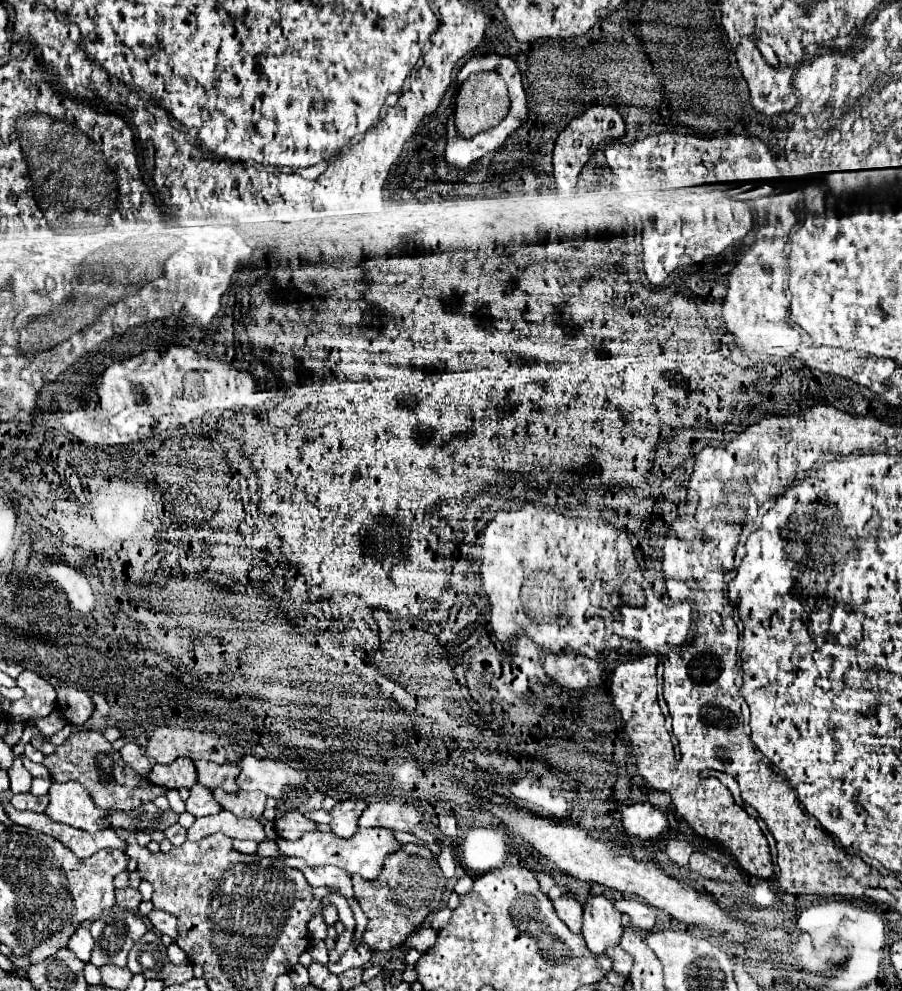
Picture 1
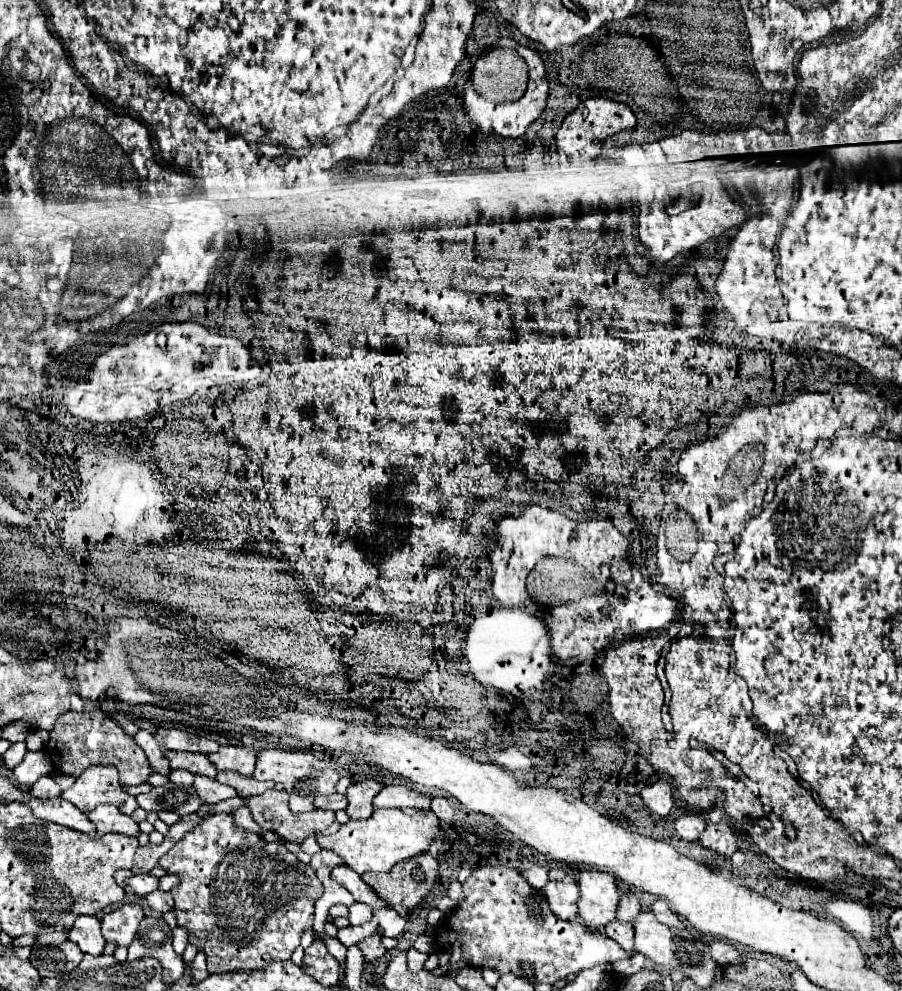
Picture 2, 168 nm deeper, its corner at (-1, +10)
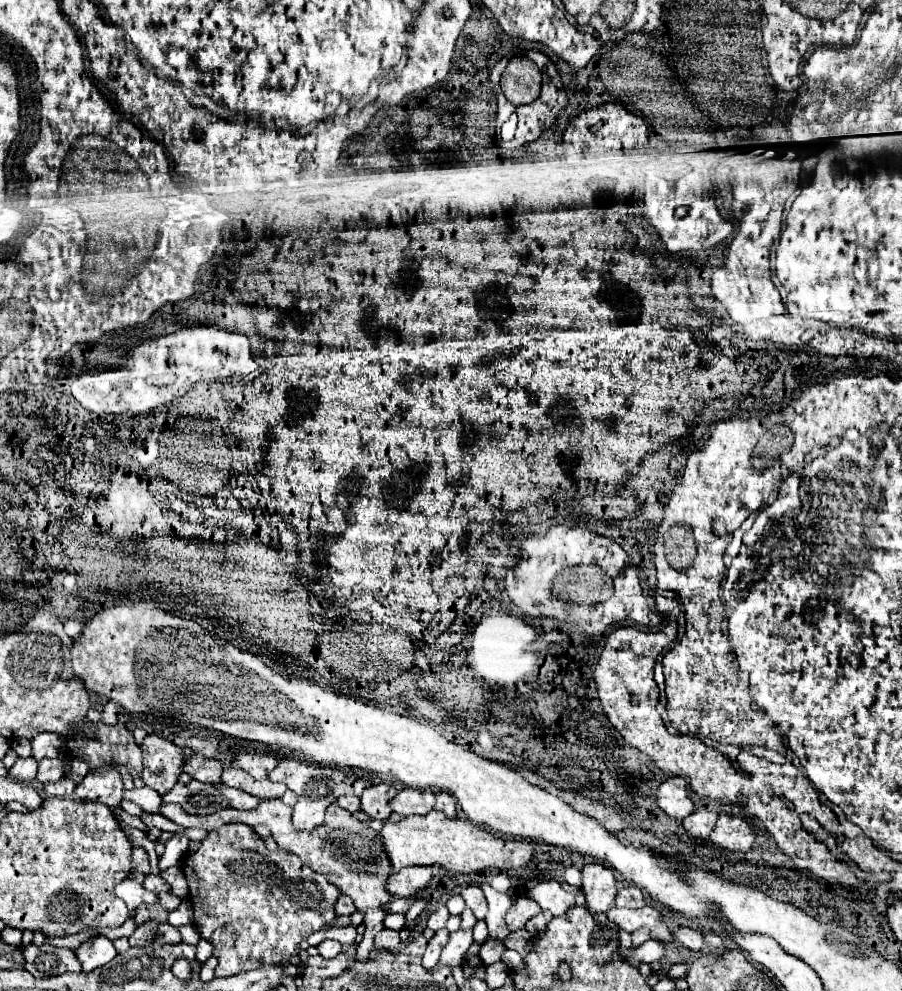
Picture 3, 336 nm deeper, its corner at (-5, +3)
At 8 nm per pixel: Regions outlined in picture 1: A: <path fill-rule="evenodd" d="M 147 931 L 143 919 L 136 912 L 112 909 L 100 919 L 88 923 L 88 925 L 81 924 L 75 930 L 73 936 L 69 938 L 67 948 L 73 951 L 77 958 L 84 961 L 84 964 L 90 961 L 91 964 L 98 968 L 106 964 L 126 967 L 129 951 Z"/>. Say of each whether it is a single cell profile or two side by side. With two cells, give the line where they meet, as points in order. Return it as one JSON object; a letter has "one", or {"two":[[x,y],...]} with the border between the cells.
{"A":{"two":[[88,925],[88,931],[93,939],[90,960]]}}

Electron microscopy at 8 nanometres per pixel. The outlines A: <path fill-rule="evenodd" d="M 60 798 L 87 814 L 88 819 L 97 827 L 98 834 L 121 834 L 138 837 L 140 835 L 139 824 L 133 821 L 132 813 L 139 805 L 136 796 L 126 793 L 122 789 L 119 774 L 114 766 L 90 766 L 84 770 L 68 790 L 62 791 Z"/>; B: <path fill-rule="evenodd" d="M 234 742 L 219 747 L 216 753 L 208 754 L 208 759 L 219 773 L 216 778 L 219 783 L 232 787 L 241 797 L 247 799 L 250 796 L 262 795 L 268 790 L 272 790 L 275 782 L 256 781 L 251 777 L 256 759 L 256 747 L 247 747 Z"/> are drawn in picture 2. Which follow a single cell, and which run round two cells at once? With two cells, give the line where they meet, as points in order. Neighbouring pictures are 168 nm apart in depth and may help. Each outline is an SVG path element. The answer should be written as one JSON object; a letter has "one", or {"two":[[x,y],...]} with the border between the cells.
{"A":{"two":[[87,814],[99,805],[112,804],[129,815]]},"B":{"two":[[219,772],[221,770],[234,770],[239,774],[250,776]]}}

